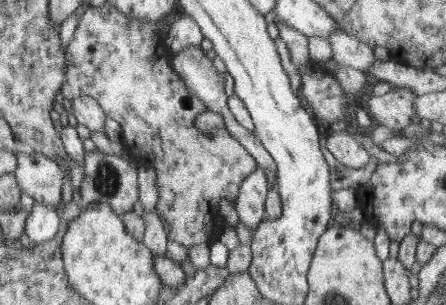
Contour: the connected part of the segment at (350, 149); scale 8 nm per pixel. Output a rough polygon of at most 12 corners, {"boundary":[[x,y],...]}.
{"boundary":[[346,127],[327,133],[326,148],[350,168],[366,168],[368,154]]}

